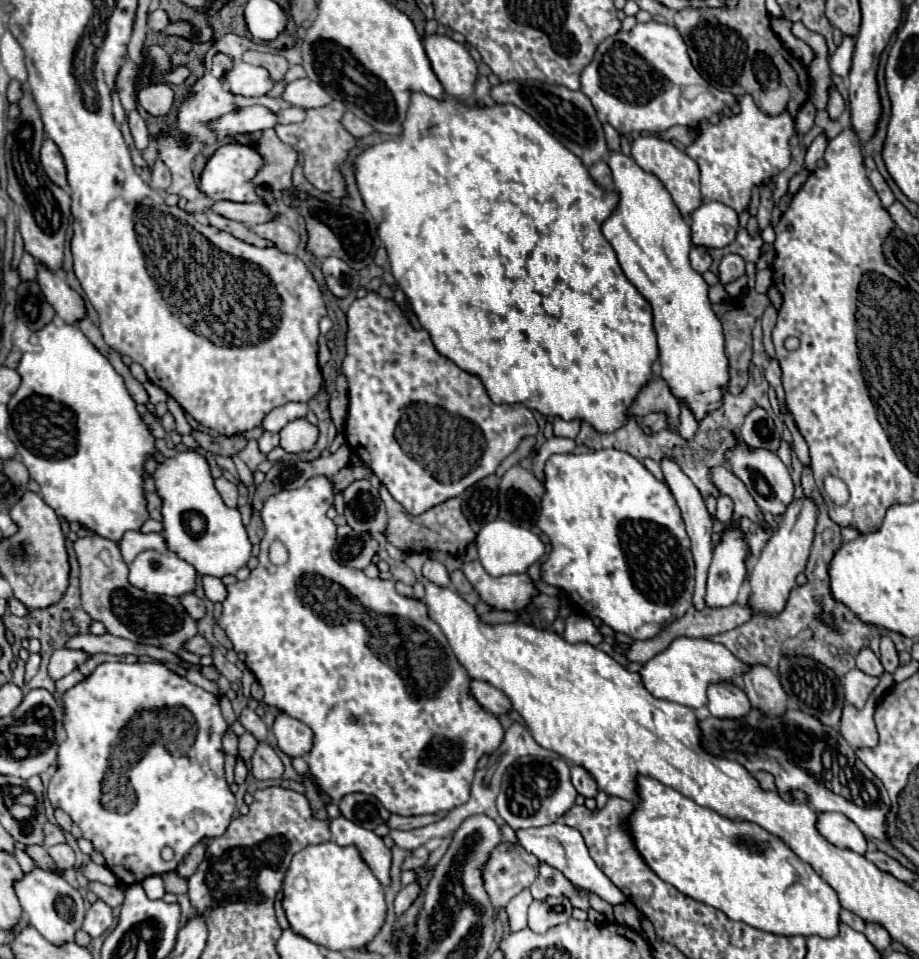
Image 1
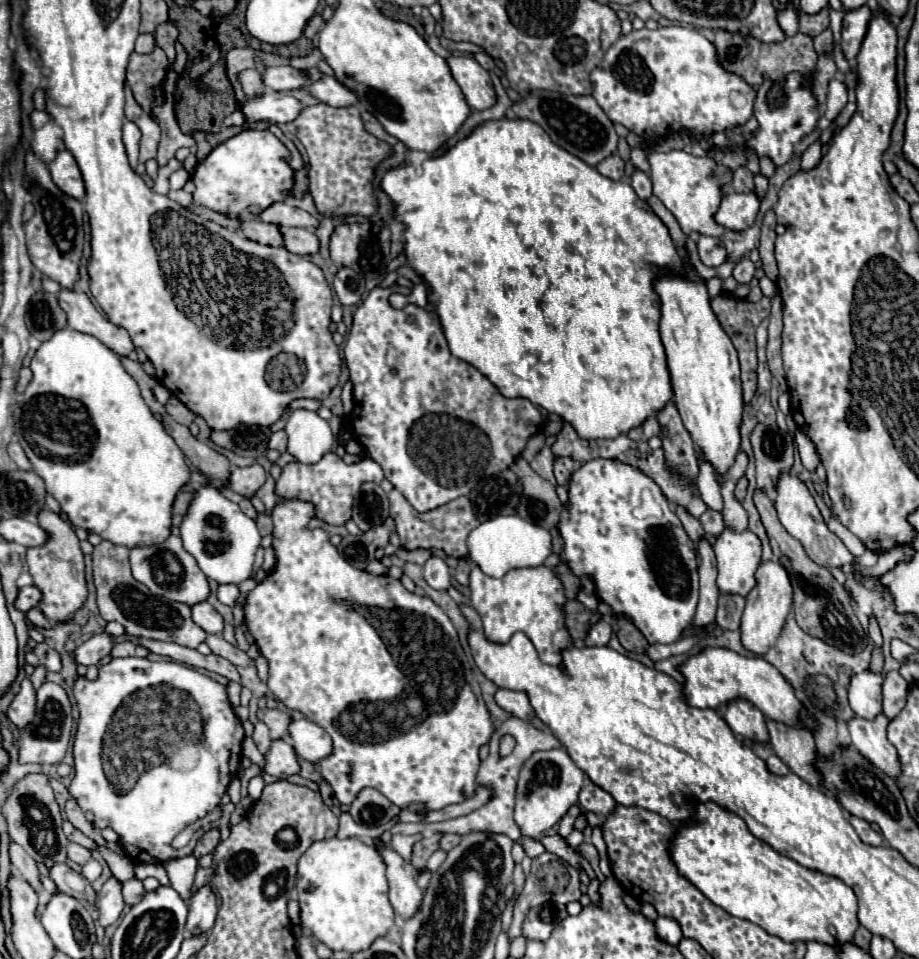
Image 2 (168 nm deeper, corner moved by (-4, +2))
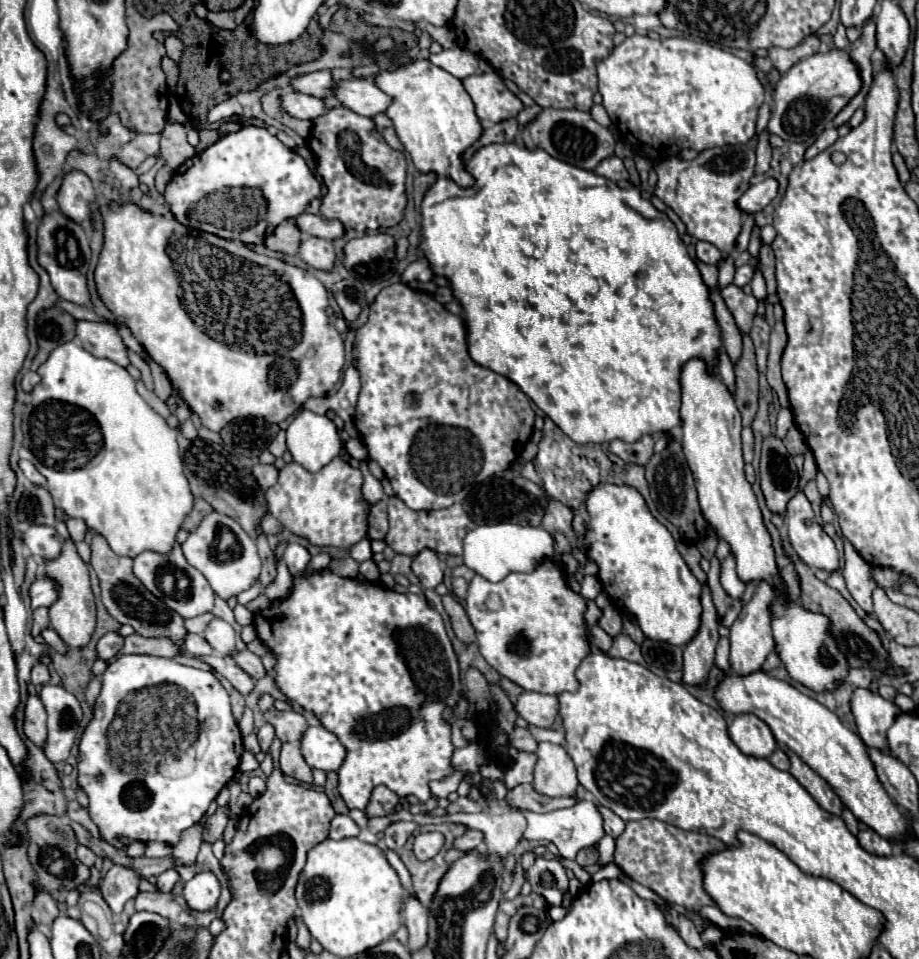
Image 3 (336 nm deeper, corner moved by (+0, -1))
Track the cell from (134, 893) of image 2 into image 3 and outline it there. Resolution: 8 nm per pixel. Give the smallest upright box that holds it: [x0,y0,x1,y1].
[135,893,215,927]

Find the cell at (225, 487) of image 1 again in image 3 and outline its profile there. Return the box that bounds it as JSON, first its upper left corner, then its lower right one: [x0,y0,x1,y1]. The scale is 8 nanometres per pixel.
[253,463,279,489]

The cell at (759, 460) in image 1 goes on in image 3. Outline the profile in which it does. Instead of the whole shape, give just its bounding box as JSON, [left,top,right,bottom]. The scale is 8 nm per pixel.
[785,491,839,573]

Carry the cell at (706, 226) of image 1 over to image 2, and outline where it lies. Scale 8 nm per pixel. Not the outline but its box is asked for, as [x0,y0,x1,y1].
[715,192,759,232]

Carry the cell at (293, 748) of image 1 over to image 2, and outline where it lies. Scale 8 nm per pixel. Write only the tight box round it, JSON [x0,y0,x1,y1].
[289,718,331,762]

